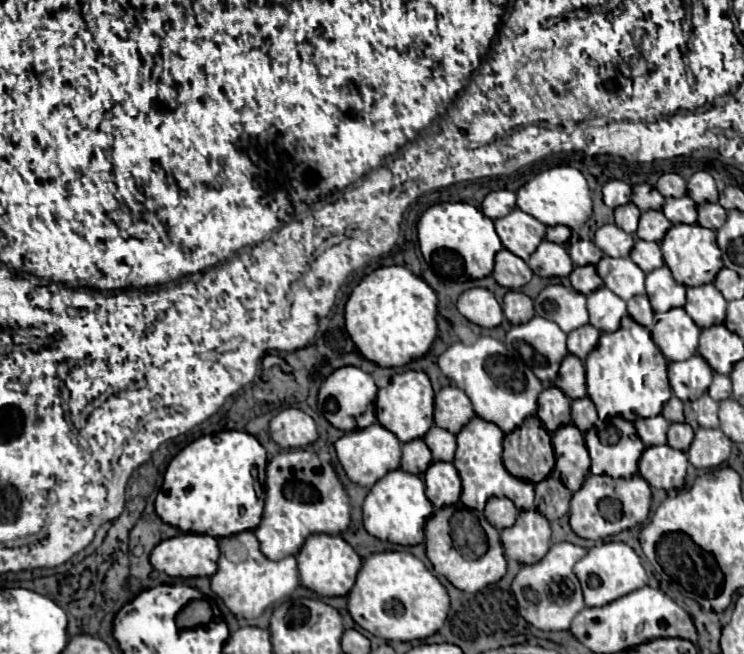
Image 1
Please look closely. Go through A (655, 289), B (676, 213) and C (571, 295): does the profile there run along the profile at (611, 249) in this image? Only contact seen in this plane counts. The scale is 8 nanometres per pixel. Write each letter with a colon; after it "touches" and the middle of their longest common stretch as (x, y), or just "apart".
A: apart
B: apart
C: apart

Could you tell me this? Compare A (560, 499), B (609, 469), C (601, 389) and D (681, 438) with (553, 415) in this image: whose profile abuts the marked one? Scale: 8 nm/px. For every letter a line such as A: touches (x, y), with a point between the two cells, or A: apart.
A: apart
B: apart
C: apart
D: apart

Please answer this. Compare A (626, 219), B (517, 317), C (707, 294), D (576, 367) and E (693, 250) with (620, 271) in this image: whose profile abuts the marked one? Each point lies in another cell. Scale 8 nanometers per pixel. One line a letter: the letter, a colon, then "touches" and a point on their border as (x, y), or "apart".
A: apart
B: apart
C: apart
D: apart
E: apart

